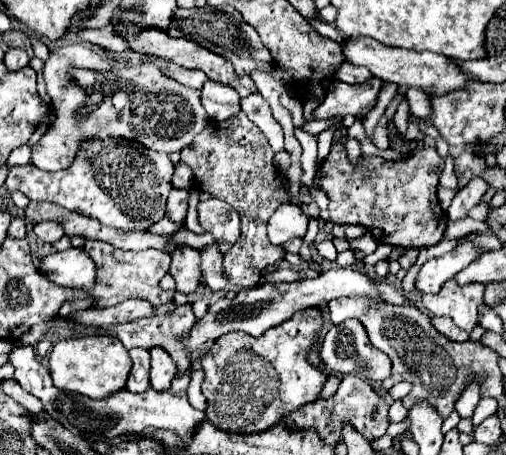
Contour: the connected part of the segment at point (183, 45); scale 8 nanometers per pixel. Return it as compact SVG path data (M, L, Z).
M114 26L114 30L116 30L118 36L124 36L124 40L128 42L128 48L130 48L132 52L140 52L140 54L144 54L144 56L154 56L154 58L164 58L164 60L176 62L178 66L184 66L184 68L202 70L202 72L208 74L210 80L222 82L222 84L230 84L232 88L236 88L240 96L248 96L248 94L256 92L256 84L252 82L250 76L242 76L242 78L236 76L234 66L232 66L228 60L224 60L222 56L218 56L218 54L214 54L214 52L210 52L210 50L198 46L196 42L192 42L192 40L188 40L188 38L170 38L170 36L166 34L166 30L160 30L160 28L142 28L140 34L136 34L136 36L126 36L118 26Z

